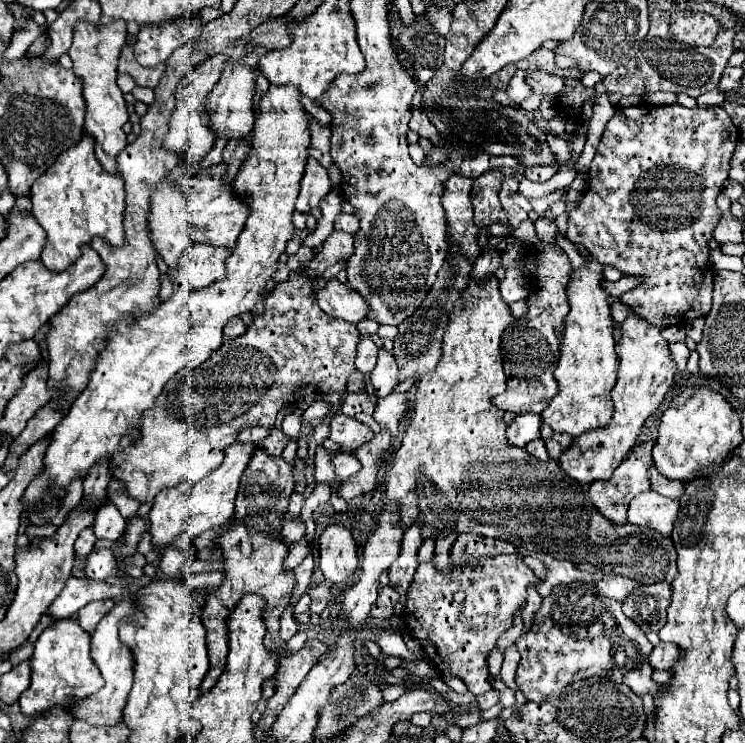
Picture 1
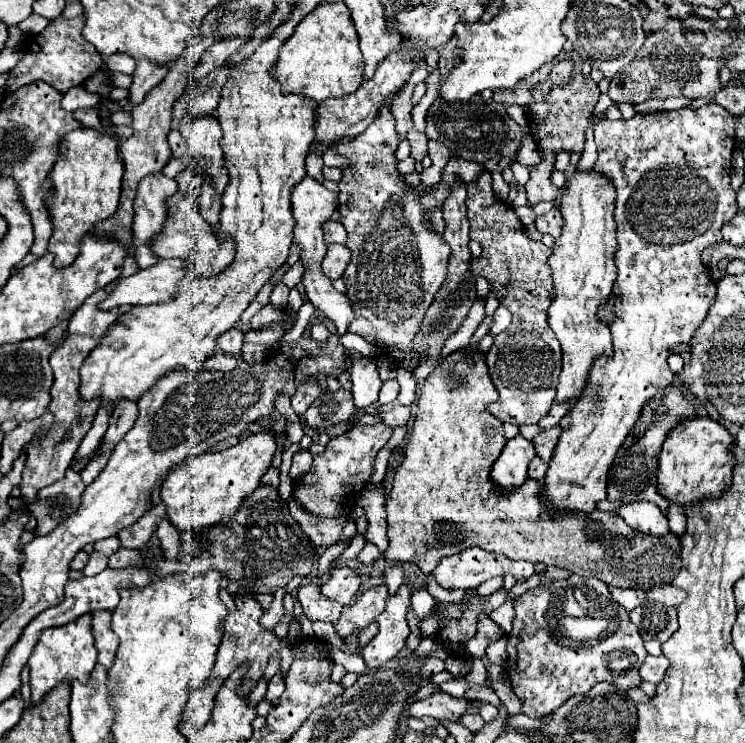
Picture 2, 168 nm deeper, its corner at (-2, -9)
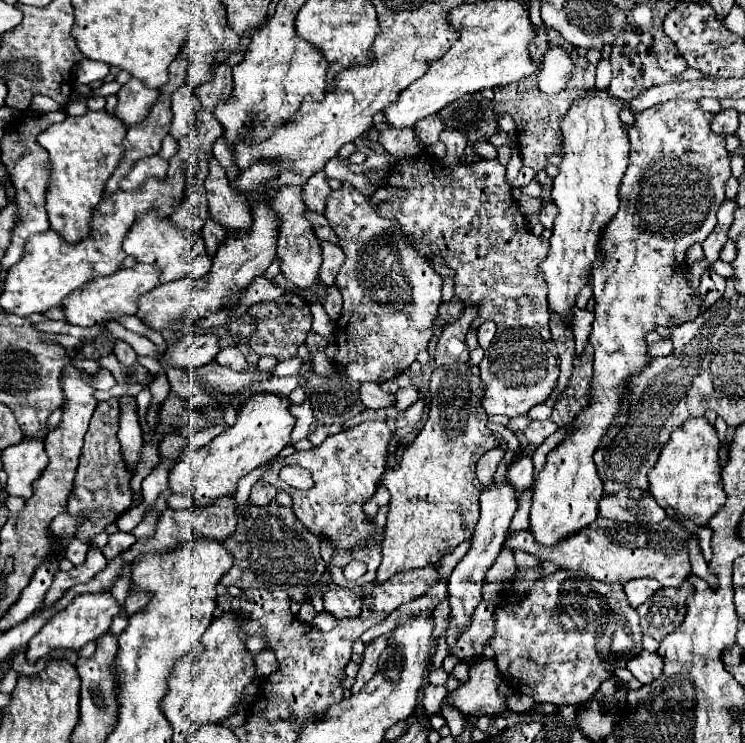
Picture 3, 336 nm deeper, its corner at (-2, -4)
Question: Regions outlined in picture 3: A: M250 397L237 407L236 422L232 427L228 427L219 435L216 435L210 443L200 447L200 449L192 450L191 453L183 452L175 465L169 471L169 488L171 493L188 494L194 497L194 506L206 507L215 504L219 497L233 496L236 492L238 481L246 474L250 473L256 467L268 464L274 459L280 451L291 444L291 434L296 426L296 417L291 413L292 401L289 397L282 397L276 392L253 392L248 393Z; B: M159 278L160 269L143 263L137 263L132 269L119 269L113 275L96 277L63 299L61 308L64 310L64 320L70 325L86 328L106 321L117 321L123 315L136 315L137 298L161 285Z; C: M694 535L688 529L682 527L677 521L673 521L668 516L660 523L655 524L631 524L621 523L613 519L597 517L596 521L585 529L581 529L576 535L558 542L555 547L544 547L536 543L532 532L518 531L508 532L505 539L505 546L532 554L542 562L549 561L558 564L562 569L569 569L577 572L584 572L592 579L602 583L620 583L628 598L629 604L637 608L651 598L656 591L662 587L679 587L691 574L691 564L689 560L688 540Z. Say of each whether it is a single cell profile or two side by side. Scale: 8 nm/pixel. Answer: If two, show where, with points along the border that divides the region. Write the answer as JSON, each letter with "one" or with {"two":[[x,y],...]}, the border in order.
{"A":"one","B":"one","C":{"two":[[623,584],[627,580],[634,578],[651,577],[655,578],[663,586]]}}

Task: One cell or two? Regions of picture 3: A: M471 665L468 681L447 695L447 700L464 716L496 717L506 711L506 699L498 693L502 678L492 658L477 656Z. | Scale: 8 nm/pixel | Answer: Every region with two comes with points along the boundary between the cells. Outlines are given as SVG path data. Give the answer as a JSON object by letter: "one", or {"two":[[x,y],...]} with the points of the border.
{"A":"one"}

